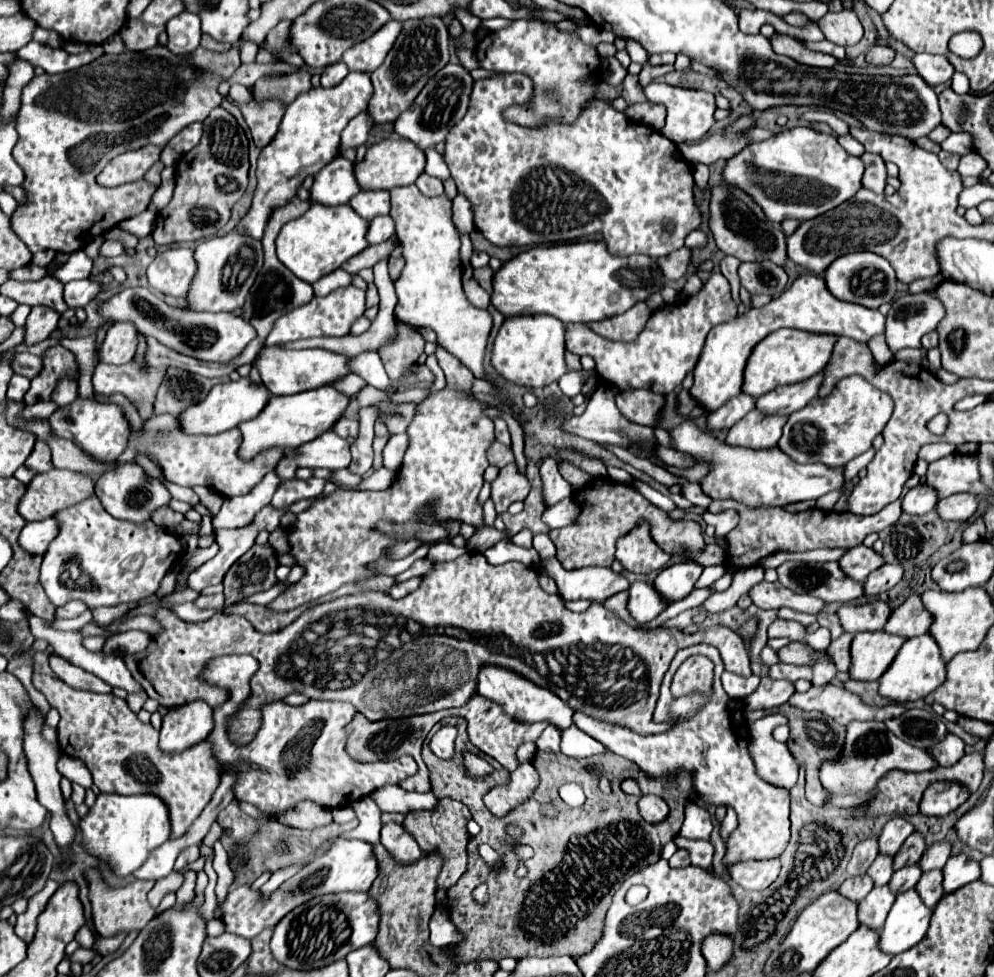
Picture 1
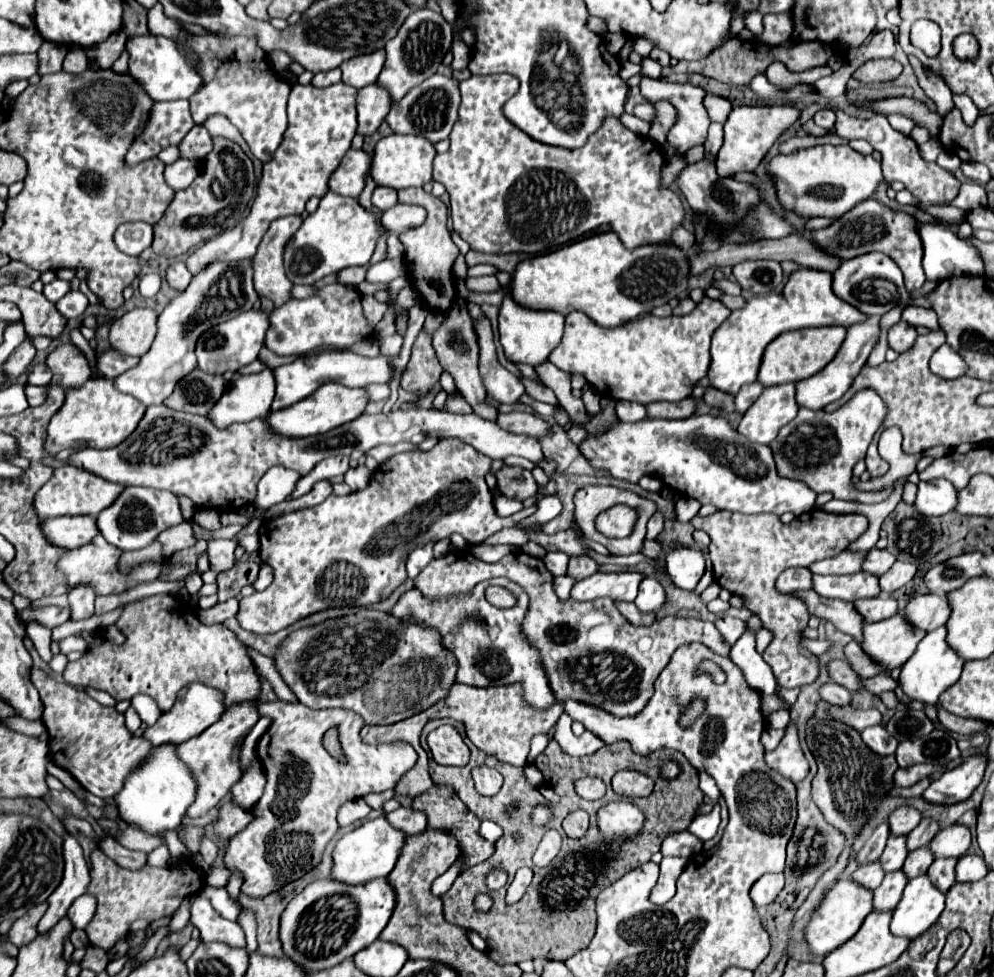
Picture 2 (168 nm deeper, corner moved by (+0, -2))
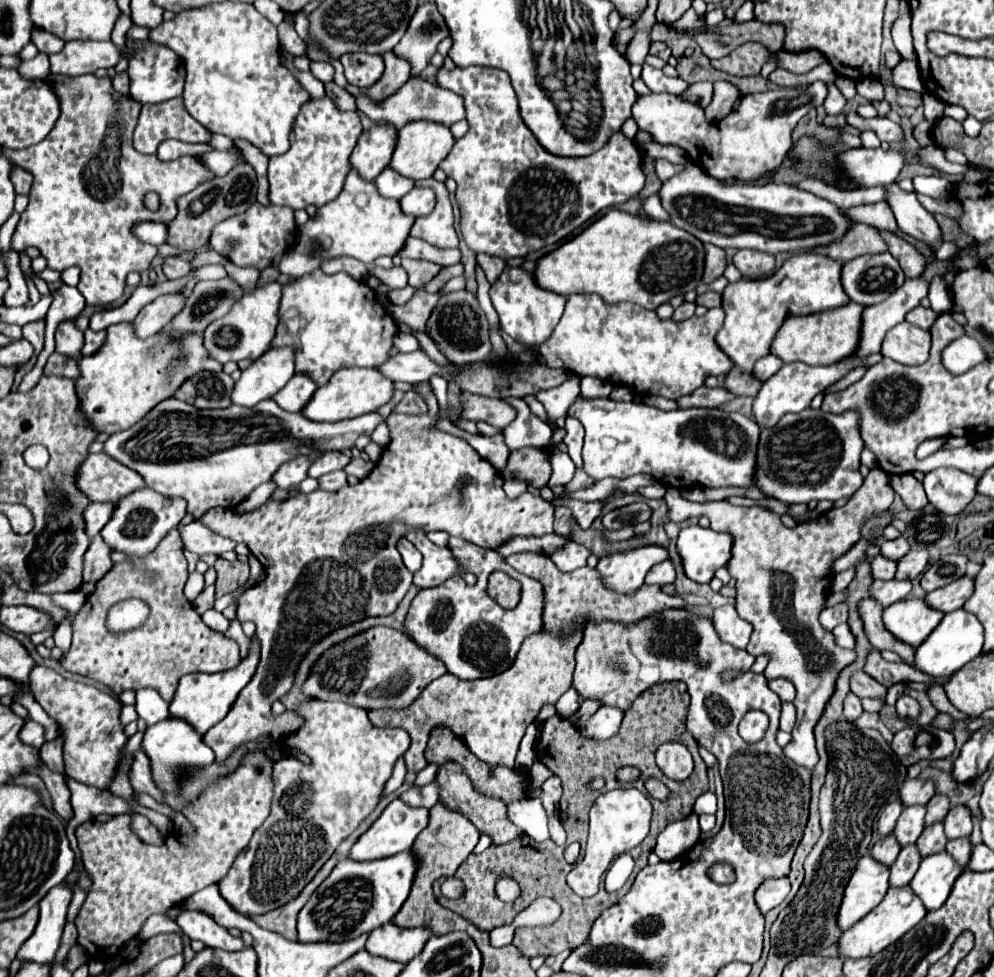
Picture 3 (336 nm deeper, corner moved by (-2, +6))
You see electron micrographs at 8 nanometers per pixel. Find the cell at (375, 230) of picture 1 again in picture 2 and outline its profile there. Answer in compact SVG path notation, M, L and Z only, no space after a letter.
M397 203L395 207L387 209L381 217L383 225L387 227L389 233L393 235L401 235L405 233L407 229L413 229L413 227L419 227L423 225L427 217L427 211L419 205L403 205L403 203Z

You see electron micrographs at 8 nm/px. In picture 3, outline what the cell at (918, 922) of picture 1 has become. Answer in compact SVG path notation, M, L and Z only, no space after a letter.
M941 851L941 853L929 855L921 861L919 871L911 881L911 889L923 901L927 911L935 911L947 901L959 873L961 873L961 867L955 865L949 853Z

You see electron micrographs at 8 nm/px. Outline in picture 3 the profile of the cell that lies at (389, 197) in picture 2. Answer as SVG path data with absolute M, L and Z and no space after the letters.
M383 169L383 173L375 179L375 187L387 199L401 199L405 193L413 189L413 181L397 173L391 173L391 169Z

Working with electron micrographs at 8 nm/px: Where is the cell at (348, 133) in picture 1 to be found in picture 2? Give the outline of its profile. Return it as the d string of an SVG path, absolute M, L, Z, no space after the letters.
M373 83L357 93L357 119L359 119L359 133L371 135L377 131L377 127L385 121L389 109L391 109L391 97L383 85Z

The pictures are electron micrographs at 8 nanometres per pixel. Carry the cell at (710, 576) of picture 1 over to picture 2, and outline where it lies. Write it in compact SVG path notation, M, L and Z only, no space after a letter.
M645 577L639 585L639 595L635 599L637 609L643 613L657 613L661 609L663 601L665 601L663 585L653 577Z

